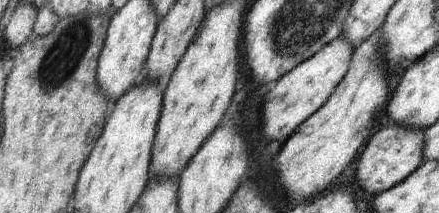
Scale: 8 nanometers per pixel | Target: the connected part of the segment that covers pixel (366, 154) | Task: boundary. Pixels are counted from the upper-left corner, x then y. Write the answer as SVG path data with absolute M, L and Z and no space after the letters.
M390 123L390 126L377 131L367 141L357 161L356 177L359 185L371 195L377 195L395 187L423 163L423 142L423 130L408 126Z

